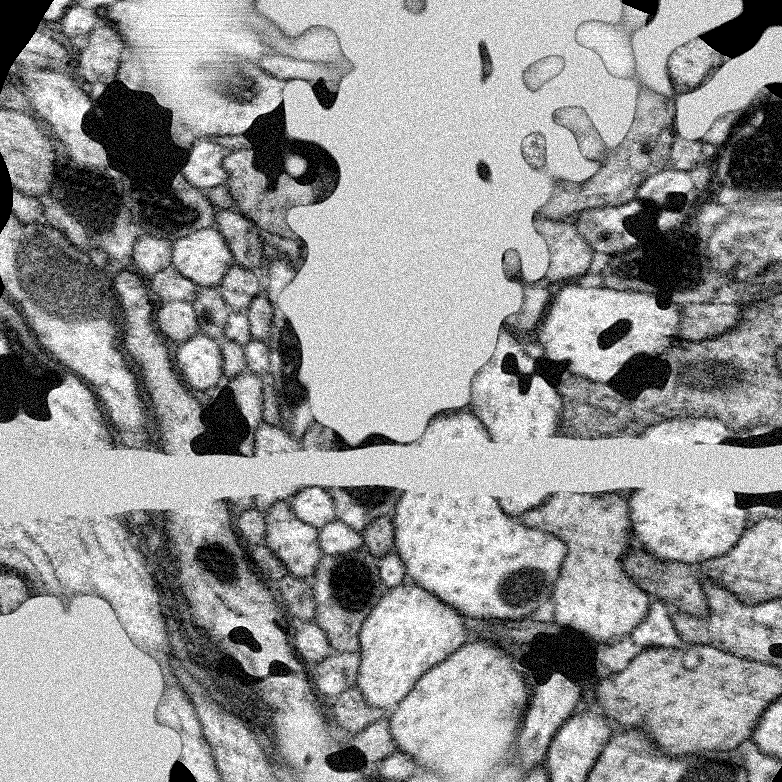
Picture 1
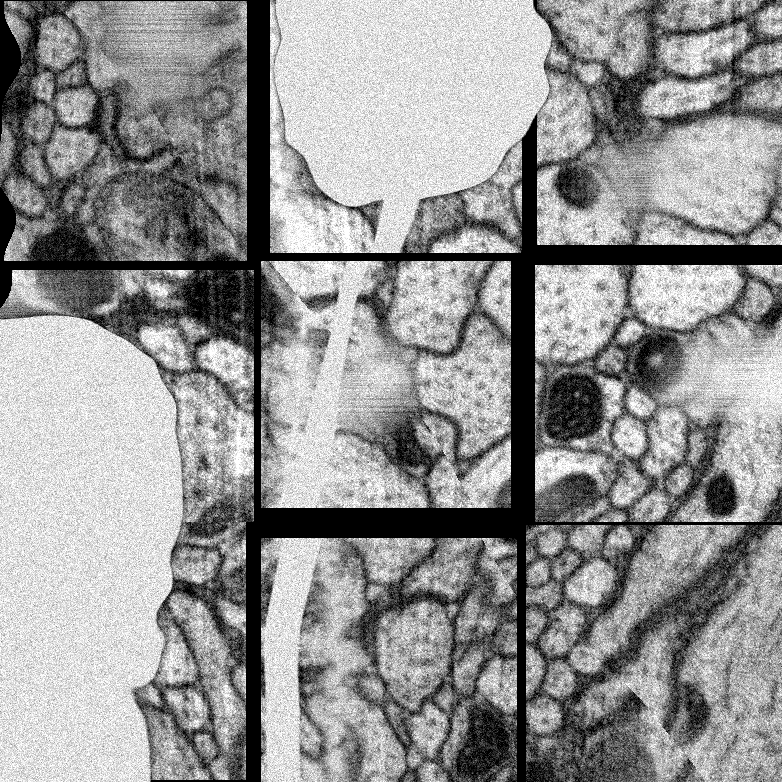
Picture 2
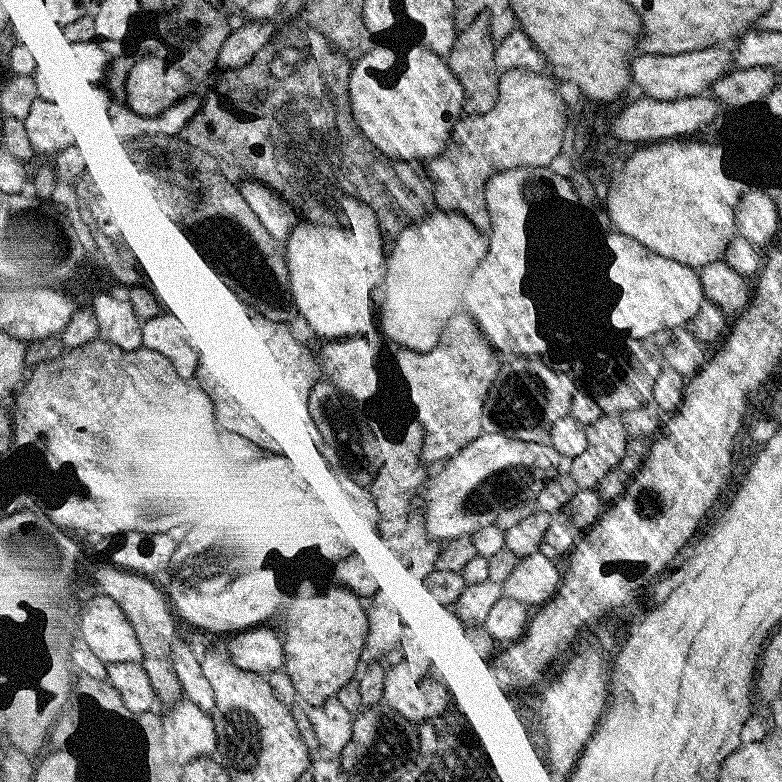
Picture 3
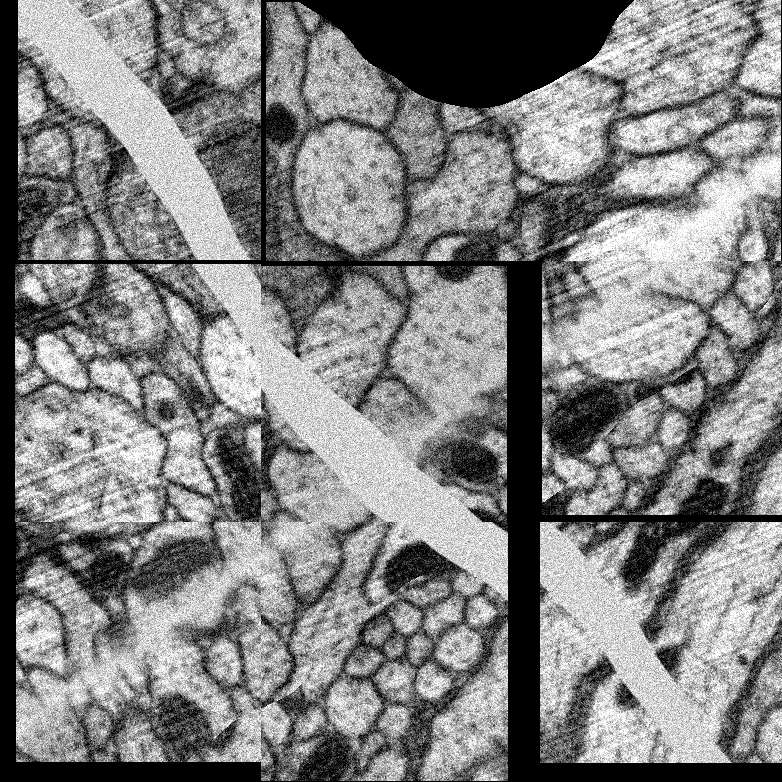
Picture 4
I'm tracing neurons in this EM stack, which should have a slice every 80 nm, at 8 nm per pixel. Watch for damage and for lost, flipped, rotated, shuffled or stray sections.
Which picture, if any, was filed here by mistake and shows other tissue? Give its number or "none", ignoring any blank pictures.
none

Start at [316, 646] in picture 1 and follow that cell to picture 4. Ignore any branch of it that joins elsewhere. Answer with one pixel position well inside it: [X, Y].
[673, 433]

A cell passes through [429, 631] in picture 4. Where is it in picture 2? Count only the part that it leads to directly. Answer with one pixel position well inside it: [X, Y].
[586, 537]

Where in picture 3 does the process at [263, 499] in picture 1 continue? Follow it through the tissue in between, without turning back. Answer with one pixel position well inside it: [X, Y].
[557, 493]

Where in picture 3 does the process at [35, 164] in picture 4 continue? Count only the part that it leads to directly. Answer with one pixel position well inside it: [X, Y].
[153, 85]

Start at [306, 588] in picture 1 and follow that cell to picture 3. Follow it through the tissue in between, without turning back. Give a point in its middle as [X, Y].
[641, 423]

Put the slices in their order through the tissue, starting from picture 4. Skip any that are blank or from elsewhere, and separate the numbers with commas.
4, 3, 2, 1

